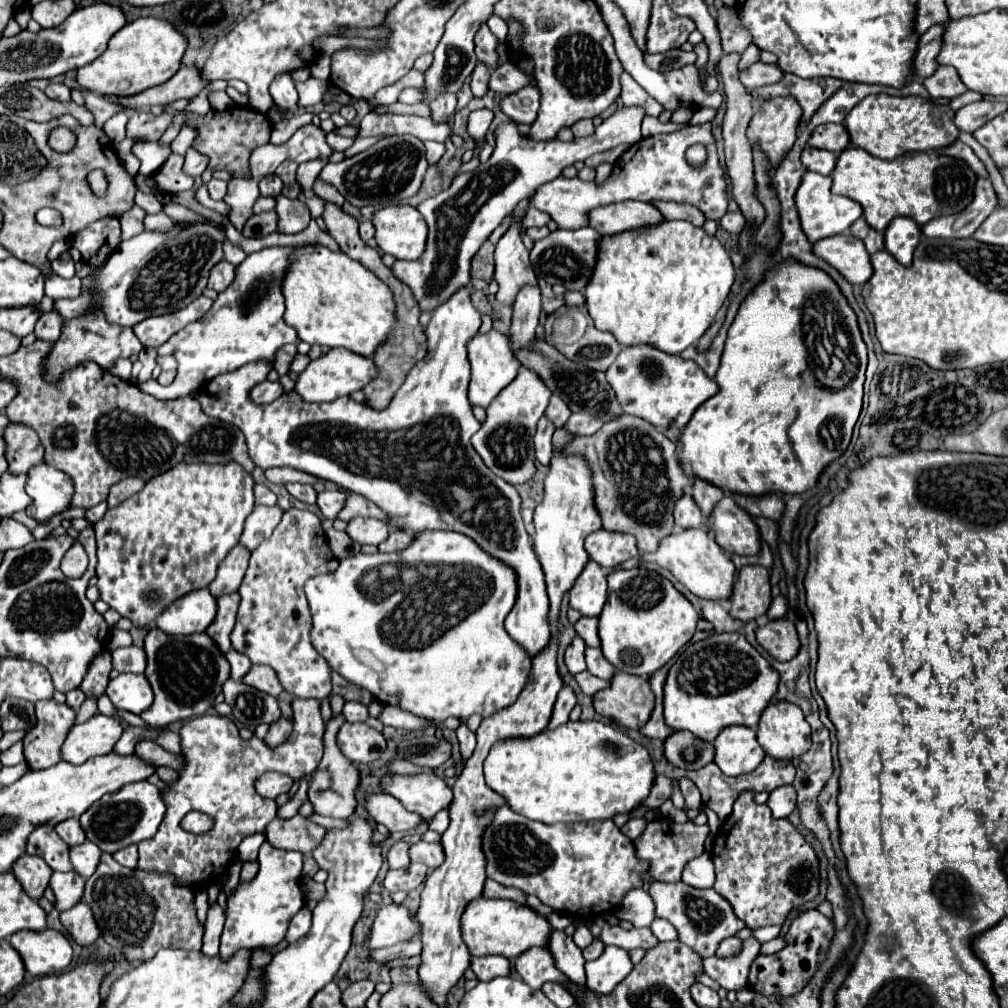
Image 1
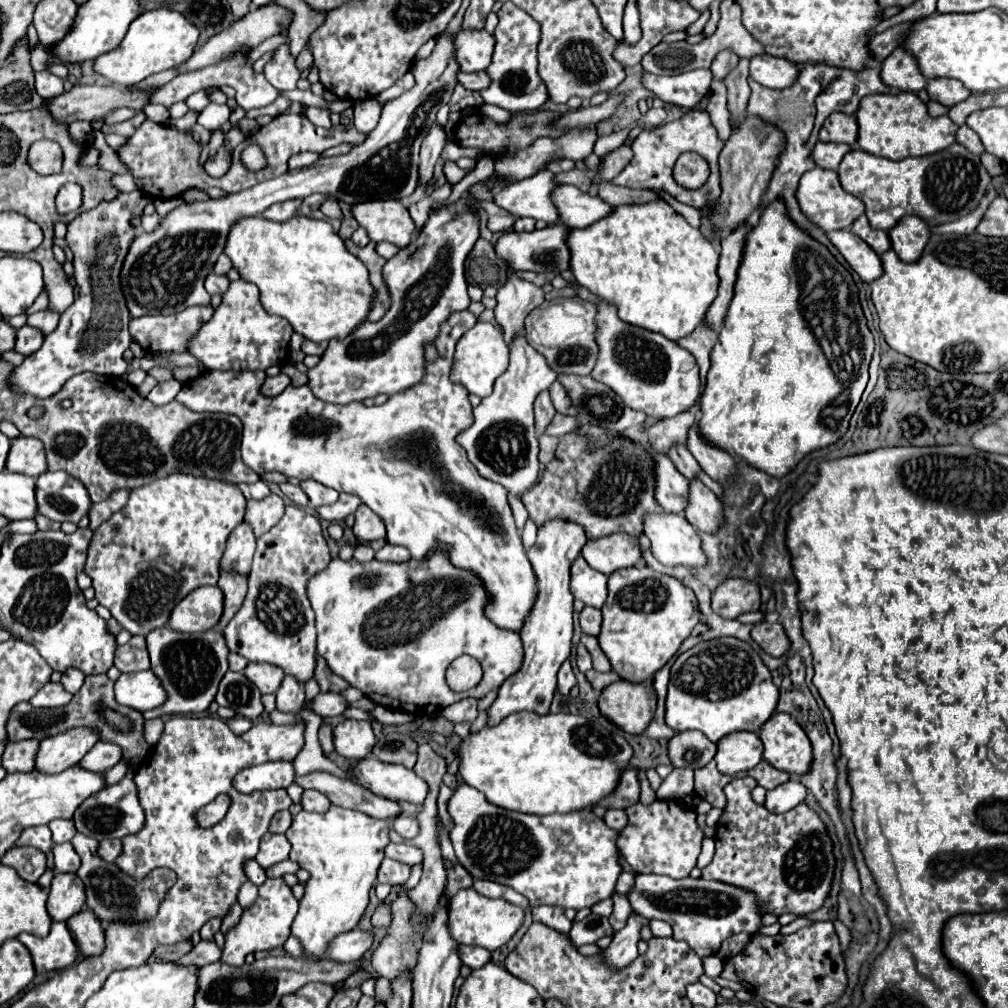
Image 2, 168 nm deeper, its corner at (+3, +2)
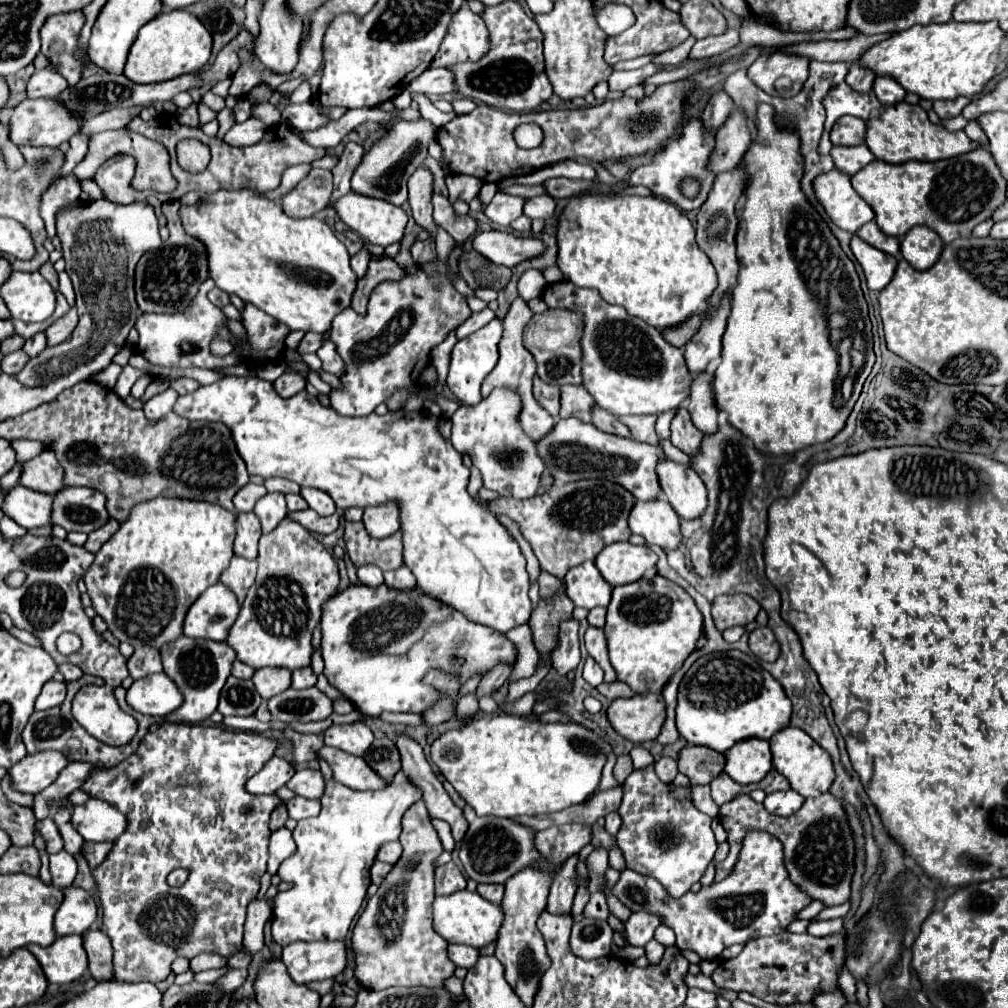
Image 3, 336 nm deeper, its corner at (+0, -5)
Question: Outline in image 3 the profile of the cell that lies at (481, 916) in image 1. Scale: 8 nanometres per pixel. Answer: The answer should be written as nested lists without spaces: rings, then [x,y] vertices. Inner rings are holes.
[[[461,890],[449,896],[435,896],[431,908],[433,908],[433,928],[437,930],[439,936],[443,936],[449,942],[447,948],[449,958],[455,962],[455,966],[463,966],[463,968],[475,966],[475,960],[479,958],[479,950],[475,948],[483,948],[489,942],[495,942],[497,930],[503,922],[503,910],[497,904],[491,904],[483,900],[477,892],[469,892],[469,890]]]

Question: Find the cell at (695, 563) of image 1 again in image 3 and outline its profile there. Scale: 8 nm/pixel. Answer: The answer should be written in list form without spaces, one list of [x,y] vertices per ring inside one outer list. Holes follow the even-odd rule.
[[[663,498],[641,502],[637,500],[629,514],[629,530],[645,538],[647,544],[661,548],[679,546],[679,516]]]

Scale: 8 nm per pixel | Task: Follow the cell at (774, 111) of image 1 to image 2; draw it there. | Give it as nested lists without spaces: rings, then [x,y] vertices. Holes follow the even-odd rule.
[[[756,115],[744,117],[740,127],[734,131],[734,135],[730,135],[730,139],[726,141],[726,145],[720,153],[722,195],[718,199],[718,207],[712,215],[714,223],[722,231],[734,229],[742,221],[746,221],[750,217],[750,213],[758,207],[760,197],[764,195],[764,191],[772,179],[772,173],[776,169],[776,163],[778,163],[778,157],[782,151],[784,151],[784,133],[776,125],[764,121]]]

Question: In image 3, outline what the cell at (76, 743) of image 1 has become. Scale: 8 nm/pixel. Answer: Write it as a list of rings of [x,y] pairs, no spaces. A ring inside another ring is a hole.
[[[37,752],[27,754],[21,762],[11,766],[7,770],[11,788],[23,794],[39,794],[45,790],[51,782],[55,782],[55,776],[69,764],[69,760],[59,752]]]

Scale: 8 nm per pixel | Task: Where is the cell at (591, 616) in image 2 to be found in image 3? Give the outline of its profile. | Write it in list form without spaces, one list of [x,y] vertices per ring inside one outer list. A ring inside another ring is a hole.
[[[591,608],[587,622],[595,628],[603,628],[605,626],[605,608]]]

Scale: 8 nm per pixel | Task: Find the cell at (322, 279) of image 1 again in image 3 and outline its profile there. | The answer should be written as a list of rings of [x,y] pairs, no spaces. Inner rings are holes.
[[[255,188],[201,194],[197,204],[181,204],[179,216],[185,232],[205,246],[215,286],[257,306],[289,330],[323,334],[333,316],[351,304],[357,276],[351,272],[347,248],[323,220],[293,218]]]

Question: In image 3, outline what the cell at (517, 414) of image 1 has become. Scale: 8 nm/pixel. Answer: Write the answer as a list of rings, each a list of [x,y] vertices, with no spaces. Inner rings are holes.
[[[497,388],[481,404],[461,406],[453,412],[451,444],[457,452],[467,454],[473,466],[481,472],[485,488],[499,496],[511,496],[517,500],[533,498],[539,488],[539,476],[543,474],[543,460],[535,452],[535,442],[519,428],[515,416],[519,414],[519,396]]]

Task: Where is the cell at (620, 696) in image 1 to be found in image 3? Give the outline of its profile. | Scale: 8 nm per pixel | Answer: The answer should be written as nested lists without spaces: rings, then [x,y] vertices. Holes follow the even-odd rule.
[[[635,694],[633,698],[619,698],[607,708],[607,718],[617,734],[635,744],[641,744],[659,736],[665,722],[665,702],[661,694]]]

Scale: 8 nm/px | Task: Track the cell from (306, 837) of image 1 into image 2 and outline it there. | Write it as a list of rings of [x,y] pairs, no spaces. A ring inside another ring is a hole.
[[[278,811],[270,823],[270,833],[286,833],[292,825],[292,815],[288,811]]]

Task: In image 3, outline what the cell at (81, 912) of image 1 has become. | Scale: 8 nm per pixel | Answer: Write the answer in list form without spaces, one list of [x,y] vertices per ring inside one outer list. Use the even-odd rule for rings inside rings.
[[[93,930],[83,934],[83,944],[89,956],[89,972],[97,982],[113,980],[113,948],[107,934]]]

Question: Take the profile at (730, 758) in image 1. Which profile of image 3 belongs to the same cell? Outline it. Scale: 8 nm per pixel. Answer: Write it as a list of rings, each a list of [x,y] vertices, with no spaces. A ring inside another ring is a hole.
[[[751,738],[735,744],[725,752],[725,772],[739,784],[761,782],[773,768],[767,740]]]

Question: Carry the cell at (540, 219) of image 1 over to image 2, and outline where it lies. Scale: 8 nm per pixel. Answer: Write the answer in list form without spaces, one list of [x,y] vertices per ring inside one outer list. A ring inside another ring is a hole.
[[[504,215],[504,217],[490,217],[488,219],[488,229],[490,231],[494,231],[494,233],[504,233],[504,231],[508,231],[508,229],[512,229],[514,227],[514,221],[518,221],[518,217],[514,217],[514,215]]]

